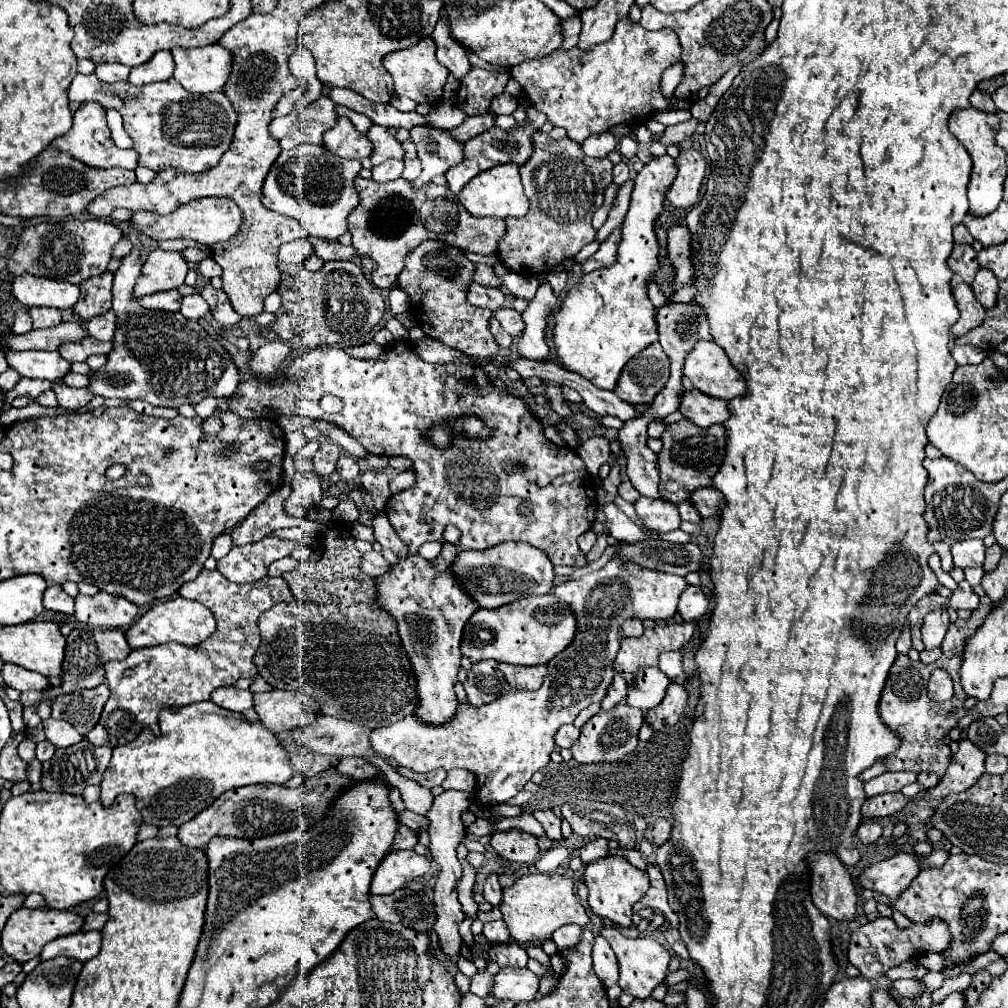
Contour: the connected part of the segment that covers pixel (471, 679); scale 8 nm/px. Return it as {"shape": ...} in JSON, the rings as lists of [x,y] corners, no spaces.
{"shape":[[[484,659],[472,665],[464,689],[468,701],[474,707],[482,707],[510,691],[508,683],[504,683],[504,675],[498,671],[498,663],[492,659]]]}

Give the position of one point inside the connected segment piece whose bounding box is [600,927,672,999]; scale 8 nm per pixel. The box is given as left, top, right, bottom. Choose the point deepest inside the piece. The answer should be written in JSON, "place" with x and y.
{"place":[643,963]}

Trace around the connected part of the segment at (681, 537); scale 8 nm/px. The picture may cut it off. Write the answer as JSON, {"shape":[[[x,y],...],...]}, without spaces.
{"shape":[[[680,529],[672,531],[672,533],[658,533],[658,539],[664,539],[668,543],[686,544],[689,542],[690,535]]]}

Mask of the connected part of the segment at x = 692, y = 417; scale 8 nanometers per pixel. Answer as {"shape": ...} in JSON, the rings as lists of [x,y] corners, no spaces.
{"shape":[[[684,389],[680,399],[680,413],[698,427],[710,427],[714,423],[724,423],[728,419],[726,401],[712,399],[696,389]]]}

